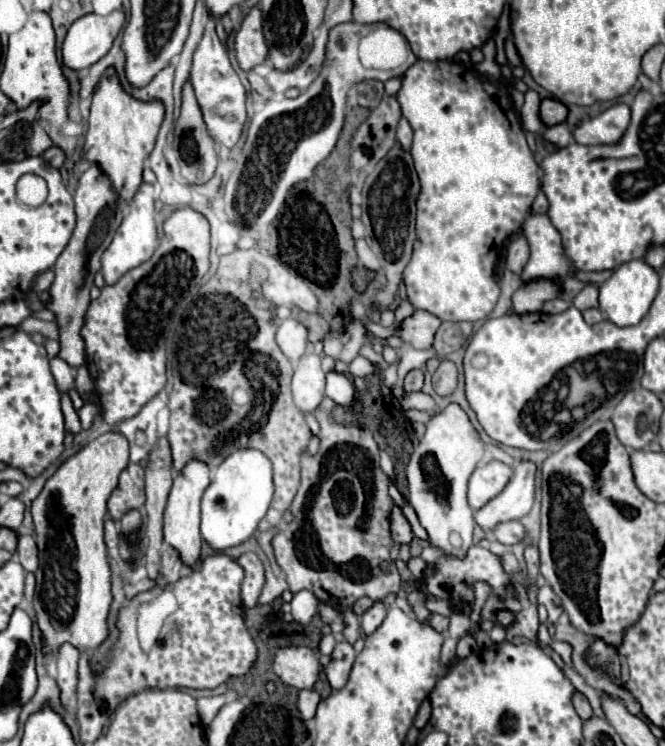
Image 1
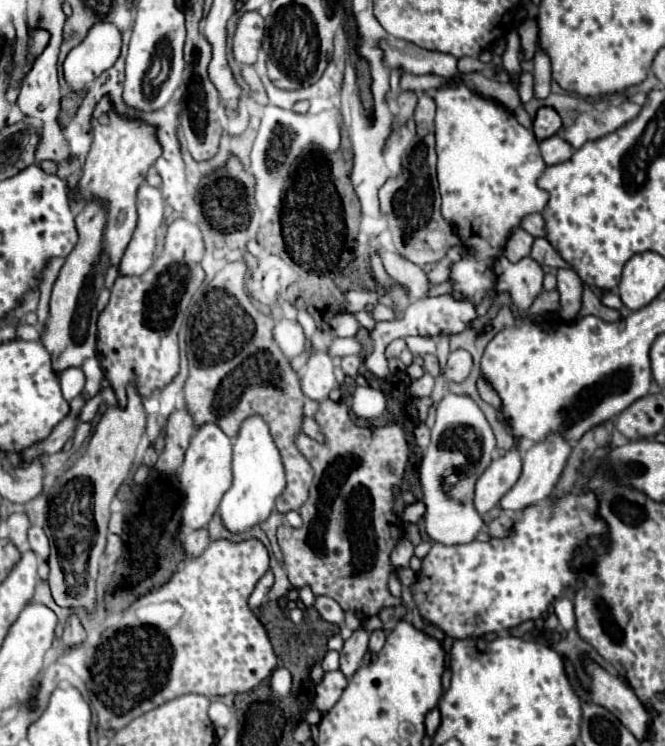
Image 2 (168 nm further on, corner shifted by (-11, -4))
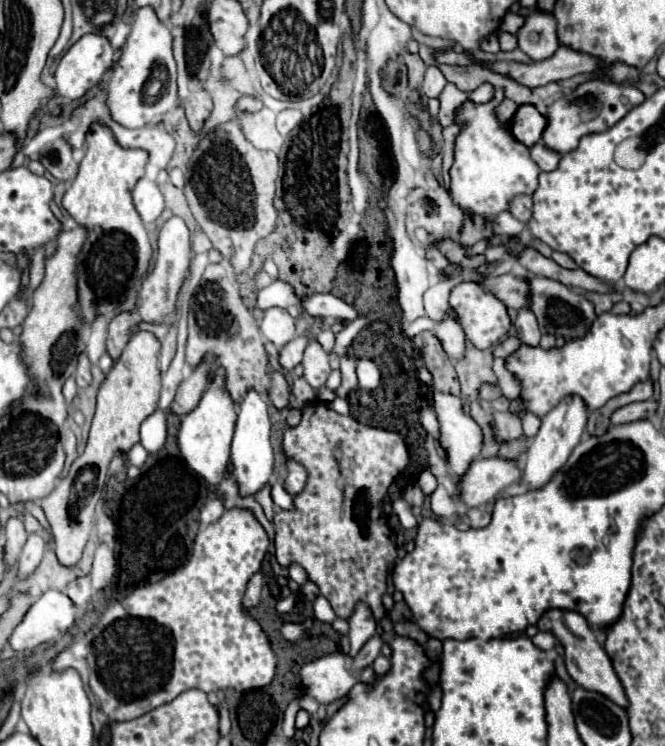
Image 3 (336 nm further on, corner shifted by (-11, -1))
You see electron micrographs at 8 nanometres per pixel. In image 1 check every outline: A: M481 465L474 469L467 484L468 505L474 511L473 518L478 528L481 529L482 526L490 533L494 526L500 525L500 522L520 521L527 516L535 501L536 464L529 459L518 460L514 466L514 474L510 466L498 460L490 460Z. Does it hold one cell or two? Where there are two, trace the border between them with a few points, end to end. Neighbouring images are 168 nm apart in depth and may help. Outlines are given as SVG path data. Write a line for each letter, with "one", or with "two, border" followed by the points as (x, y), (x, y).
A: two, border (512, 474), (507, 484), (474, 512)

